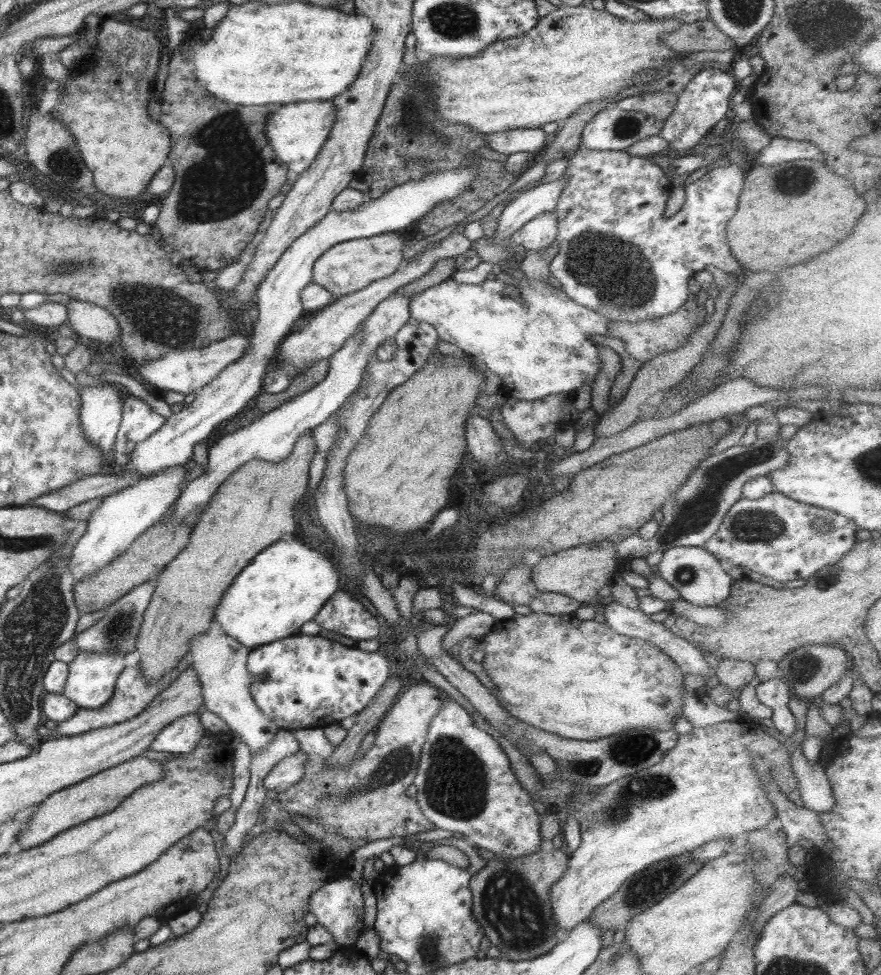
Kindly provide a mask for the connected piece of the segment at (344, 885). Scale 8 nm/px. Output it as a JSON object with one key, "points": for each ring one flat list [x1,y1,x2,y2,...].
{"points":[[346,876,329,878,310,898,309,912,316,917,316,922,333,936,333,942,340,946,351,946,364,932,363,898,359,886]]}

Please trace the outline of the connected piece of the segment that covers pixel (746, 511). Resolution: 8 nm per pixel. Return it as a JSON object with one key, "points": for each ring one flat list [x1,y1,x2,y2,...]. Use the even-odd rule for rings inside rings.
{"points":[[772,490,761,498,737,498,724,514,723,520,721,520,713,536,704,542,703,548,713,554,719,564,724,567,726,565,741,566,741,568,747,568,751,572,757,572,757,574,783,583,796,578,805,579,817,572,819,568,835,564,854,546,856,530,858,528,853,521,834,511,797,502],[815,518,829,520,831,530,826,534,816,534,816,530,811,526]]}

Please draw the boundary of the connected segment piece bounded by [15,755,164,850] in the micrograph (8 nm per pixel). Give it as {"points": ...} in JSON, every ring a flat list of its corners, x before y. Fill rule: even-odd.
{"points":[[143,755,120,763,113,768,103,770,78,784,51,793,41,802,36,812,31,816,25,830,17,834,15,841,20,850,33,849,35,846,51,840,56,834,67,830,79,823,98,818,100,815,111,813,111,810,126,799,129,794,141,786,164,778,162,762,149,760]]}

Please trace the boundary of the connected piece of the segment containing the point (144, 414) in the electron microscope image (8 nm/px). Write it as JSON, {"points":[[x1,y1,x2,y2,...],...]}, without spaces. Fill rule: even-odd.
{"points":[[133,396,123,398,121,422,116,433,114,453,110,456,115,467,127,463,135,445,147,439,165,422,165,418,151,412,149,408]]}

